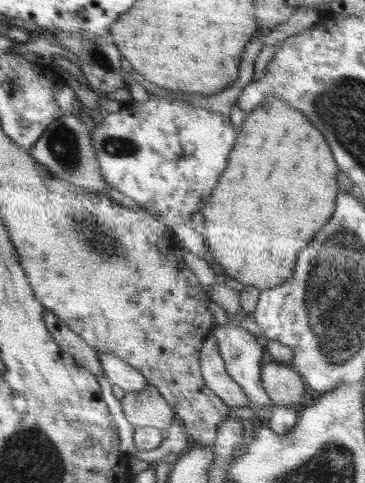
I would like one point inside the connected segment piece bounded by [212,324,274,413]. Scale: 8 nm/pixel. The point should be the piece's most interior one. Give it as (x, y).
(241, 352)

